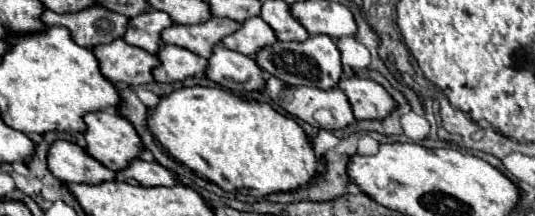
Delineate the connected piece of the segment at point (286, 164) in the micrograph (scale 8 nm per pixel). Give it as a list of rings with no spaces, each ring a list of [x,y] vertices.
[[[183,87],[167,97],[149,113],[149,127],[161,147],[191,171],[205,175],[209,181],[225,191],[239,191],[251,197],[267,197],[271,193],[297,191],[311,185],[319,175],[321,159],[317,159],[313,141],[291,117],[275,111],[267,103],[233,95],[219,87]]]

